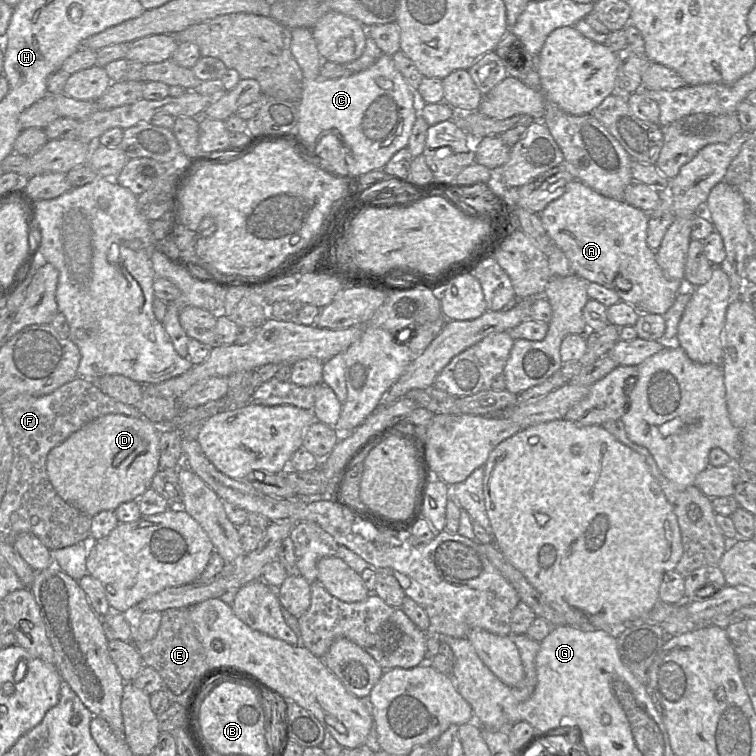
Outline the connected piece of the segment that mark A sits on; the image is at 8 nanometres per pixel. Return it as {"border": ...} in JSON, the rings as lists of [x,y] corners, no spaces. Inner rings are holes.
{"border":[[[573,180],[571,181],[567,187],[566,191],[563,195],[561,195],[559,198],[553,200],[550,202],[540,213],[538,213],[541,219],[541,222],[543,224],[544,229],[546,230],[549,237],[552,239],[554,244],[558,246],[561,251],[565,254],[567,257],[570,266],[572,267],[574,273],[578,275],[579,277],[585,279],[587,282],[595,282],[598,283],[608,289],[611,289],[617,293],[617,295],[620,297],[621,301],[624,301],[626,303],[629,303],[633,305],[640,313],[654,313],[654,314],[660,314],[663,315],[666,313],[669,308],[674,304],[676,300],[676,296],[678,292],[686,286],[686,283],[682,282],[676,282],[669,280],[659,264],[656,260],[656,251],[651,250],[646,242],[647,238],[647,230],[648,230],[648,213],[634,207],[632,205],[627,204],[626,202],[622,200],[612,199],[609,197],[605,197],[595,190],[591,189],[584,183],[582,183],[579,180]],[[619,276],[623,276],[627,278],[631,282],[631,288],[629,290],[621,290],[618,286],[615,285],[615,280],[619,278]]]}

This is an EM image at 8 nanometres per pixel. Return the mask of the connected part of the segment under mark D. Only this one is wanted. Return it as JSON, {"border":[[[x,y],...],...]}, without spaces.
{"border":[[[100,416],[48,453],[49,480],[65,502],[90,518],[102,511],[114,511],[120,504],[137,501],[150,488],[159,470],[159,438],[156,426],[144,417]]]}

